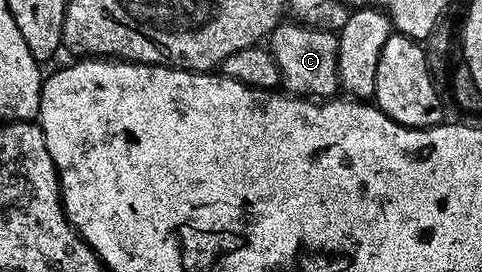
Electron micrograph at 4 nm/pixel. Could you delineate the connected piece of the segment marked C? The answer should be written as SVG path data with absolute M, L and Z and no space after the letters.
M280 23L269 34L268 48L278 68L281 88L287 94L307 99L330 99L339 92L338 38L334 33L295 23Z

